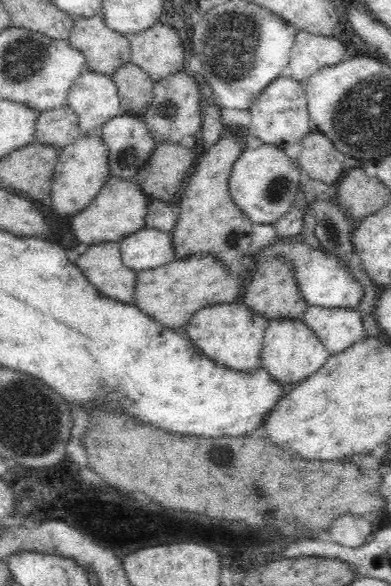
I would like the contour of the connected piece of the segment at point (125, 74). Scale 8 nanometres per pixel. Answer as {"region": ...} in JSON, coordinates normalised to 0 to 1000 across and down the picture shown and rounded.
{"region":[[[335,104],[284,126],[307,164],[309,193],[361,198],[394,172],[394,138]]]}

